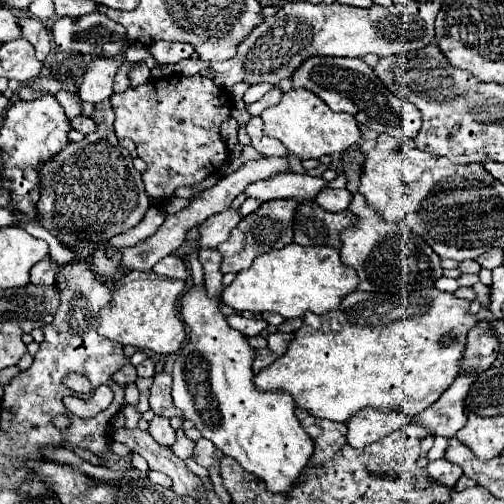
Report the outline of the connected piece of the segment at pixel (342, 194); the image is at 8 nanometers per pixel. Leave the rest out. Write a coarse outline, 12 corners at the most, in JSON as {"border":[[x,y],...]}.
{"border":[[323,189],[315,201],[331,213],[345,211],[347,189]]}

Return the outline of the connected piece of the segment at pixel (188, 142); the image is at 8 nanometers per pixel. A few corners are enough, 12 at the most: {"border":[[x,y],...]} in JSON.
{"border":[[171,75],[115,93],[155,201],[229,159],[227,93]]}

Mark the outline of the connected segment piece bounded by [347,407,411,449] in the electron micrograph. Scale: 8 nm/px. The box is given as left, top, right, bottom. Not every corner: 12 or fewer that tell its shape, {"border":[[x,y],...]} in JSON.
{"border":[[367,407],[347,423],[347,443],[371,445],[407,425],[399,411]]}

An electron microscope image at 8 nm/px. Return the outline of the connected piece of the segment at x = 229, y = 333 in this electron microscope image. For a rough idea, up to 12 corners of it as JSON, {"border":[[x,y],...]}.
{"border":[[205,287],[181,301],[183,417],[267,491],[315,447],[283,391],[255,391],[255,349]]}

